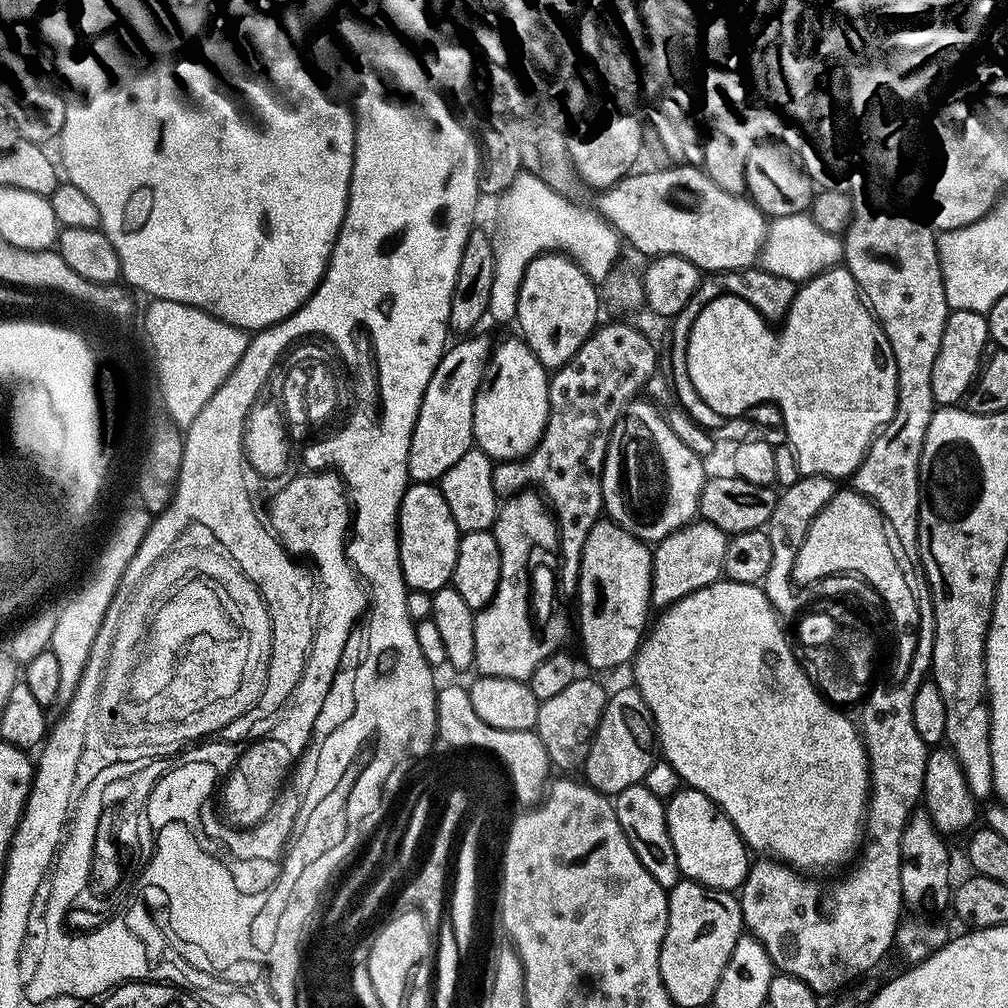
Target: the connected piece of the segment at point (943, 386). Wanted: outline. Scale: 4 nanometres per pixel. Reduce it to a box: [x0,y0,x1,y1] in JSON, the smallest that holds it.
[932,310,989,406]

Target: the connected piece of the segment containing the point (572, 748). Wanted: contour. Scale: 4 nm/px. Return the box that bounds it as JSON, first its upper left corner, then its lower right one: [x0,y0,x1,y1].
[534,678,609,769]

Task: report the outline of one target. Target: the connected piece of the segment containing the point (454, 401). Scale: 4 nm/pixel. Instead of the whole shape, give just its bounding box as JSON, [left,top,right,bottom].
[408,335,494,481]

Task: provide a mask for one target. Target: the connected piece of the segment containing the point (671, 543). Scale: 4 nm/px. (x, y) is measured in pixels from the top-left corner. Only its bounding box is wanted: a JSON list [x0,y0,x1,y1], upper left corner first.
[652,522,729,606]

